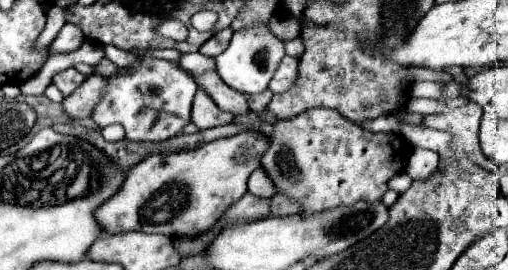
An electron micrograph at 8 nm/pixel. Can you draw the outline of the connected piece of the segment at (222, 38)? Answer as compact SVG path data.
M222 29L222 31L218 31L212 39L208 39L200 47L200 53L208 55L208 57L216 57L216 55L220 55L228 47L230 39L232 39L232 29Z

